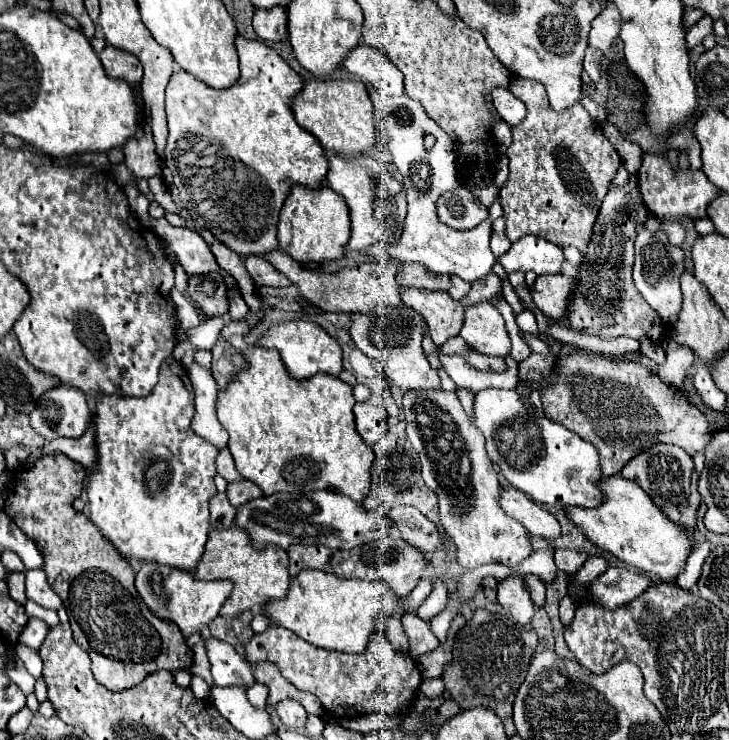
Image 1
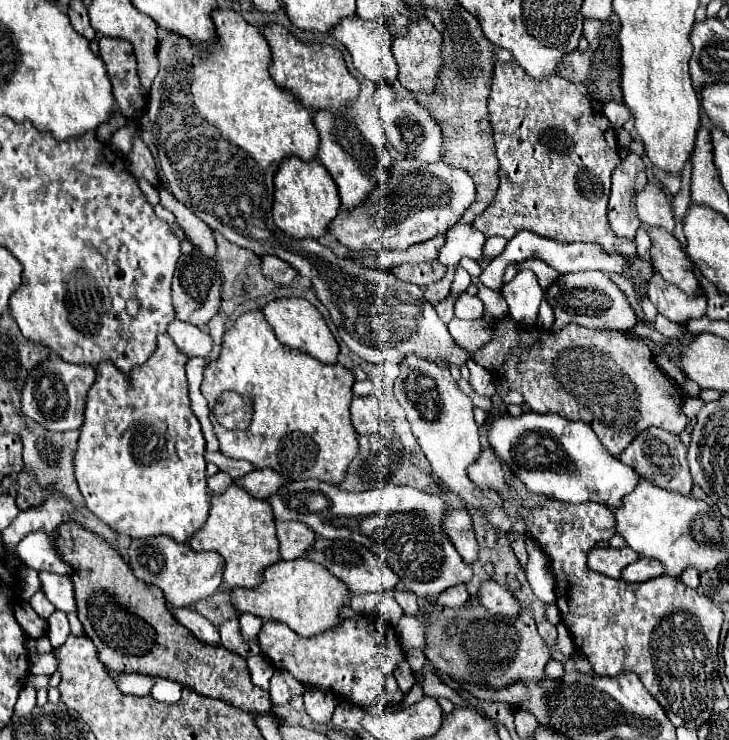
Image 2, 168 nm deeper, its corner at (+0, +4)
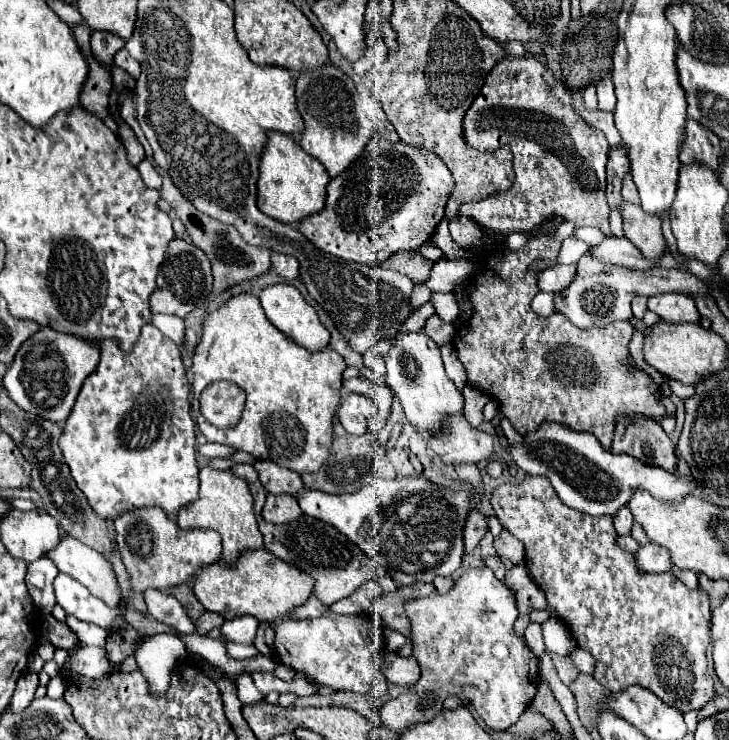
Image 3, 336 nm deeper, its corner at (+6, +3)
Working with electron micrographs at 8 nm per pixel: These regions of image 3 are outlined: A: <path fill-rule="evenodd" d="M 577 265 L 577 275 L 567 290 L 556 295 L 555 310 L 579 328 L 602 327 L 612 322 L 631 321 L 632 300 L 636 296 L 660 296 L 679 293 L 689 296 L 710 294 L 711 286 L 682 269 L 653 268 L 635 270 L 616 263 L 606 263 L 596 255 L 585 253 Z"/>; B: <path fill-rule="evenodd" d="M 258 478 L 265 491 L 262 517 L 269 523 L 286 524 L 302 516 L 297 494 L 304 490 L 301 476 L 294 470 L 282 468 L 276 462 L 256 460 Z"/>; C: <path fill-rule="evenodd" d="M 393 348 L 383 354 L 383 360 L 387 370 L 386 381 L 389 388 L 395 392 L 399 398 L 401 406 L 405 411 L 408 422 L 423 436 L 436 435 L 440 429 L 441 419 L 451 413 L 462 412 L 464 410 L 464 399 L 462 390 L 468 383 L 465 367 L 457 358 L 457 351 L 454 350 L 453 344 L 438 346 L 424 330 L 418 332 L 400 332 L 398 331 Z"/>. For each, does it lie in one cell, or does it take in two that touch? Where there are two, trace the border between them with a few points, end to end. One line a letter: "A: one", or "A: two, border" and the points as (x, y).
A: one
B: two, border (265, 493), (289, 492), (296, 496)
C: two, border (440, 347), (438, 349), (444, 370), (461, 391)

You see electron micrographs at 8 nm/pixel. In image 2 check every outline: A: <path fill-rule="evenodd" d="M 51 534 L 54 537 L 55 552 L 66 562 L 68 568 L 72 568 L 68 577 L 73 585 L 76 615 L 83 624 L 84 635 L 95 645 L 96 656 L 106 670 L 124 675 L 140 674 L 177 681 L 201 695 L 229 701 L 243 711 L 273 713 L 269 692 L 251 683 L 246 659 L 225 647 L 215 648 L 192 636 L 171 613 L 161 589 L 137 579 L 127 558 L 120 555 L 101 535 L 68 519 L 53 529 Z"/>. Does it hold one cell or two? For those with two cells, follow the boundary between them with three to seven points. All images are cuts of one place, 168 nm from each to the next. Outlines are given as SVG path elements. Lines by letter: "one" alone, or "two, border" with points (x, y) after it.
A: one

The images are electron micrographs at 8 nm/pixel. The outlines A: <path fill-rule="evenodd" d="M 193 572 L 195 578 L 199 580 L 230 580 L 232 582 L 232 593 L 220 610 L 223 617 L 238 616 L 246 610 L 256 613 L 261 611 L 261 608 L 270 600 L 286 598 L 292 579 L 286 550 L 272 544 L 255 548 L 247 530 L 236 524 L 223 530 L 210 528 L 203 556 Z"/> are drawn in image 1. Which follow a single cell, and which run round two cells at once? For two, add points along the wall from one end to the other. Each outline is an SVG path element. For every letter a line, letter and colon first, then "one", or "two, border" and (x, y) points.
A: one

